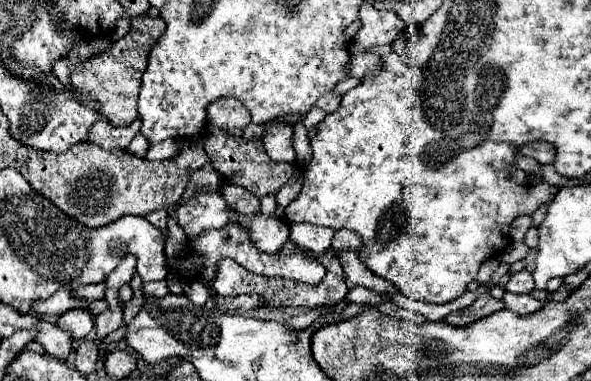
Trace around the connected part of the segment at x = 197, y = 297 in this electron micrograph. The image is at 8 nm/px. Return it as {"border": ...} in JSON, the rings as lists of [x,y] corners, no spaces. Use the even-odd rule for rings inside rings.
{"border":[[[191,281],[191,283],[187,283],[187,285],[185,285],[185,293],[187,293],[187,297],[191,299],[191,303],[193,303],[193,305],[199,305],[199,307],[203,307],[203,305],[207,303],[207,299],[209,299],[209,289],[207,289],[201,281]]]}

